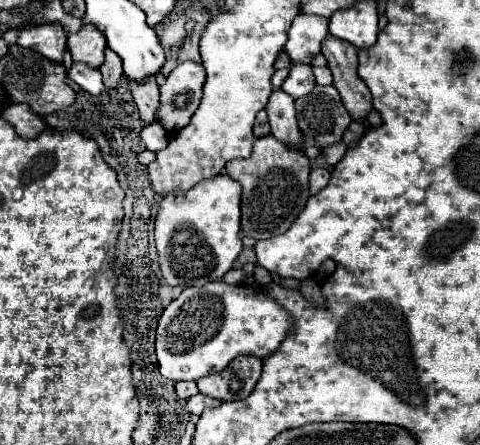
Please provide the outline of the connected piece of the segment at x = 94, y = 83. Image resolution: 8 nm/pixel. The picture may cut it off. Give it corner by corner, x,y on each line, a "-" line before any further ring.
73,62
73,66
67,70
67,76
75,84
79,84
83,90
87,90
89,94
95,94
95,96
97,96
97,92
101,92
101,88
105,88
103,80
101,80
101,72
83,62

